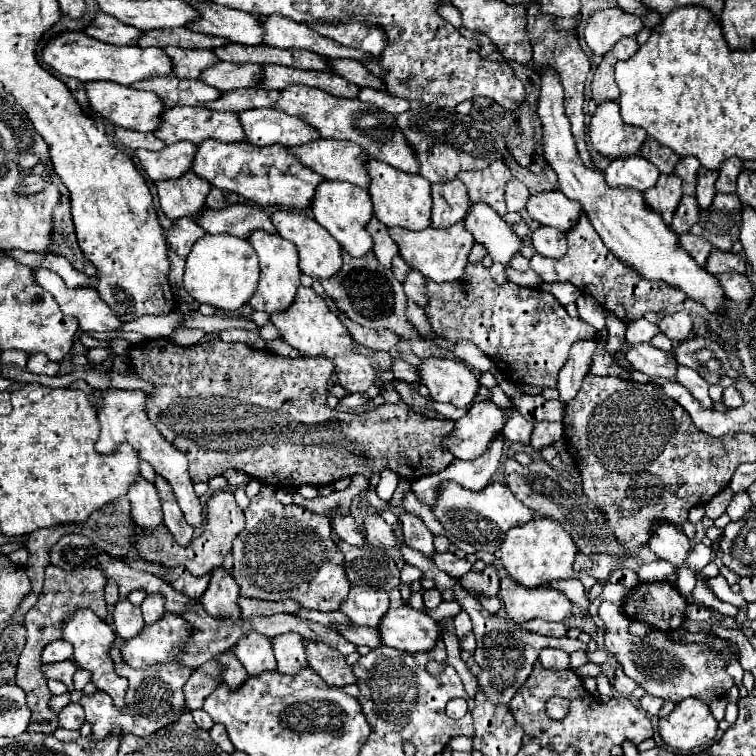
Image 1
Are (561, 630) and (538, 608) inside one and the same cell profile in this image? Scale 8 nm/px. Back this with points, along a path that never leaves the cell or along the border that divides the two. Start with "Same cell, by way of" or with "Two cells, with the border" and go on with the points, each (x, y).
Two cells, with the border (523, 625), (525, 622), (534, 619), (546, 620), (547, 622), (564, 622)

